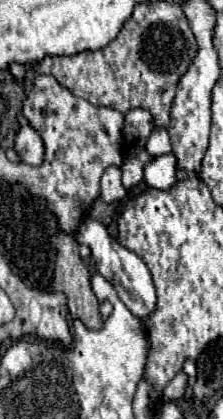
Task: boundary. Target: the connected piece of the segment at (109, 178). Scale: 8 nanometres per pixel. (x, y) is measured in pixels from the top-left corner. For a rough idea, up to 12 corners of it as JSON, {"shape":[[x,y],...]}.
{"shape":[[109,166],[101,178],[101,200],[119,202],[127,196],[121,168]]}

